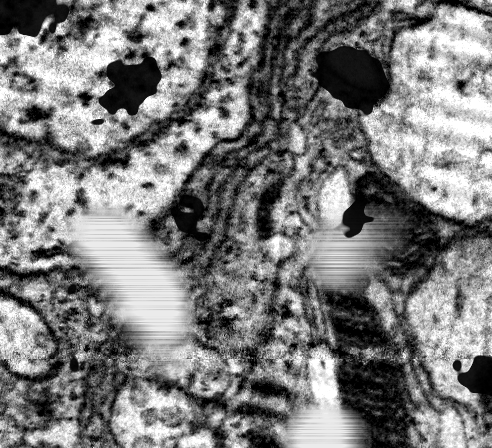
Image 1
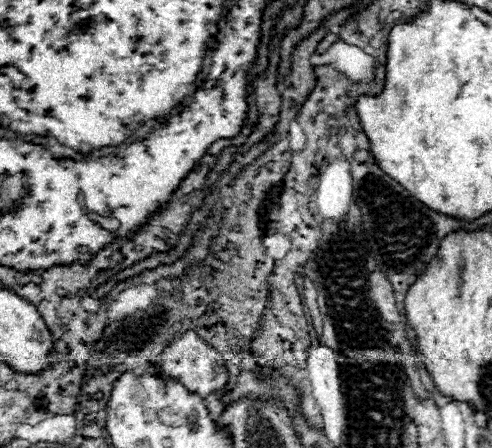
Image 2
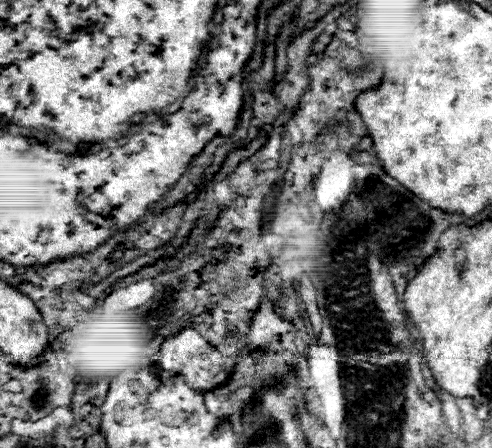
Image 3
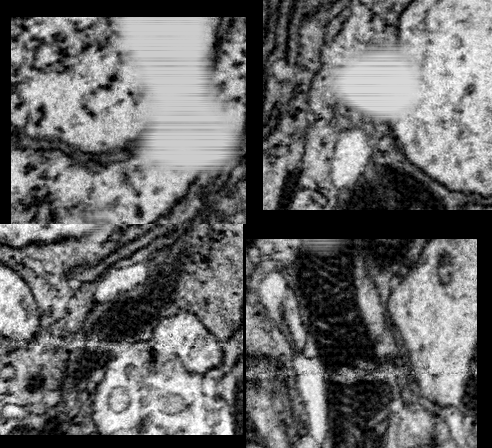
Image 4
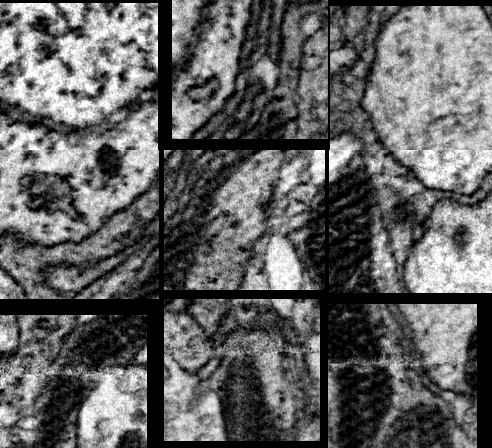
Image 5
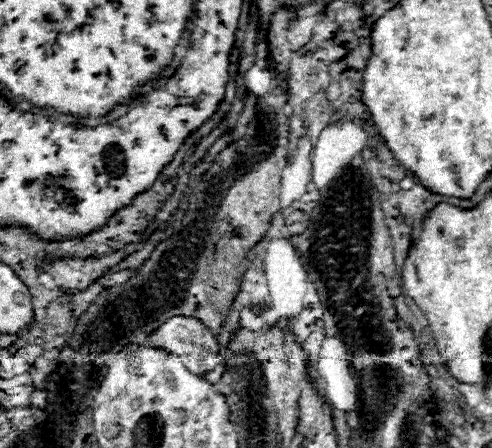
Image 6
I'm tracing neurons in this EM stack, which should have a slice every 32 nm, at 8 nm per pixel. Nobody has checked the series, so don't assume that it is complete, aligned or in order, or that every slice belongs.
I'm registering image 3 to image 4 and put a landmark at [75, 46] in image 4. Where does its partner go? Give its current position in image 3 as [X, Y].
[65, 29]

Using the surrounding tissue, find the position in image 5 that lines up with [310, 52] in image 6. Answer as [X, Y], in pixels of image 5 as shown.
[318, 41]

